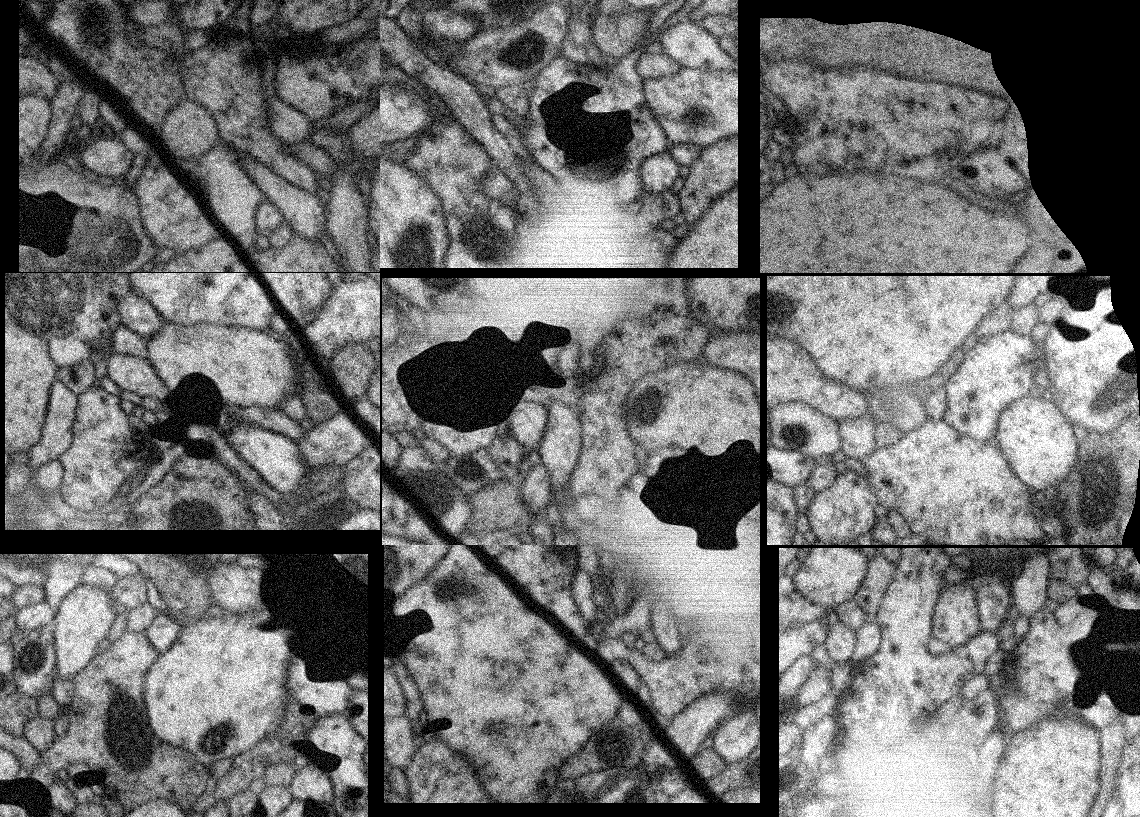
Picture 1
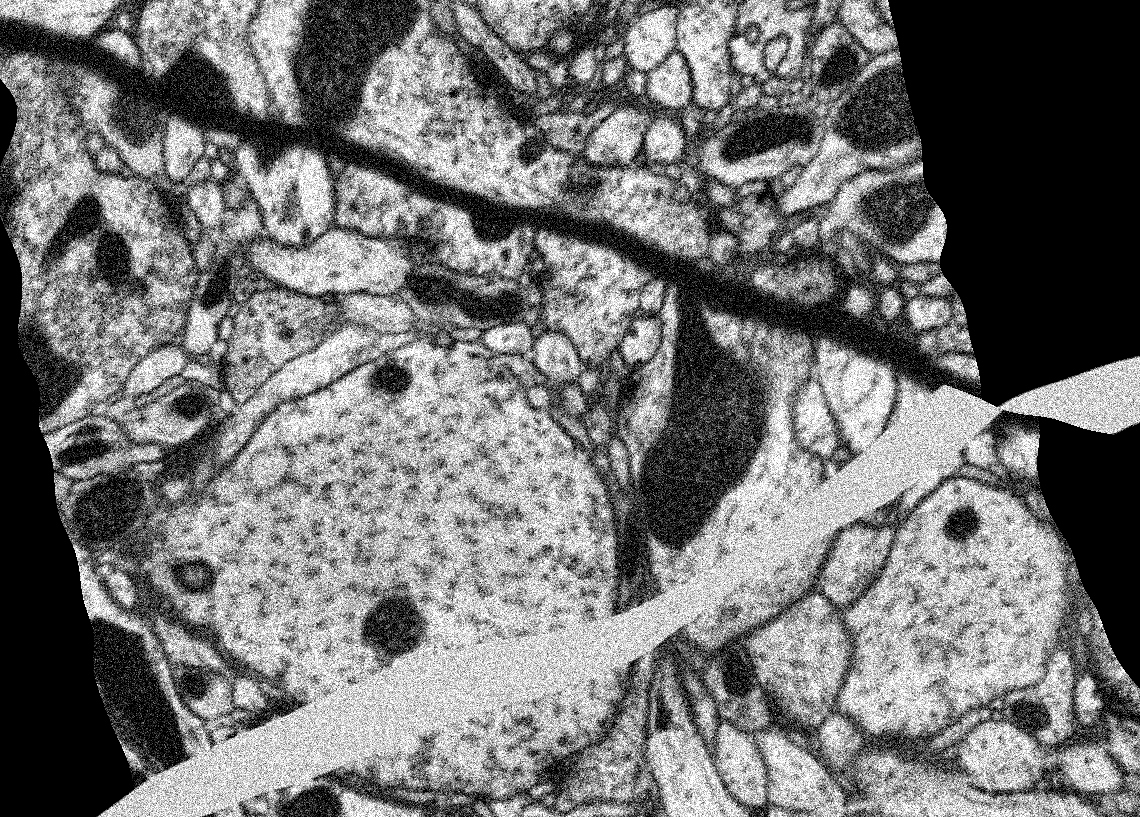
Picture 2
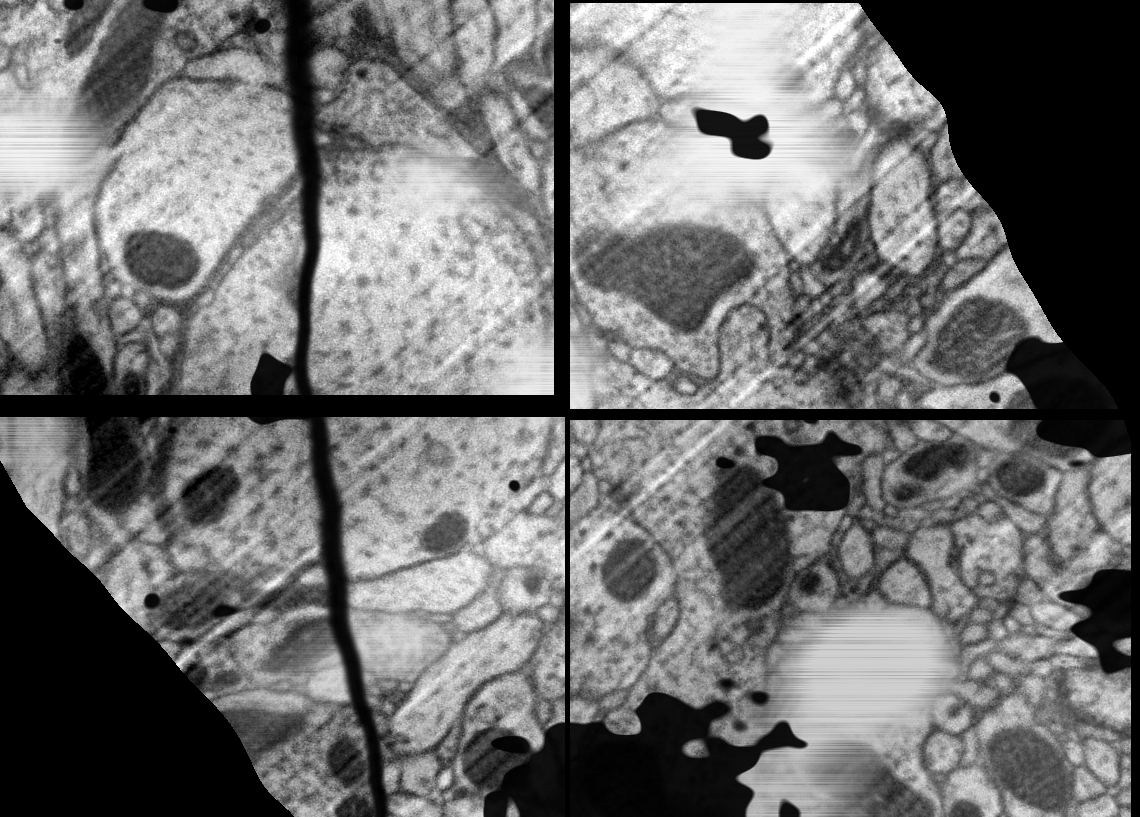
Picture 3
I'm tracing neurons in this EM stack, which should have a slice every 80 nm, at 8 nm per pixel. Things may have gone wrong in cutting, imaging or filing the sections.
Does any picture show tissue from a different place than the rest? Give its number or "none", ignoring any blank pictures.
1

